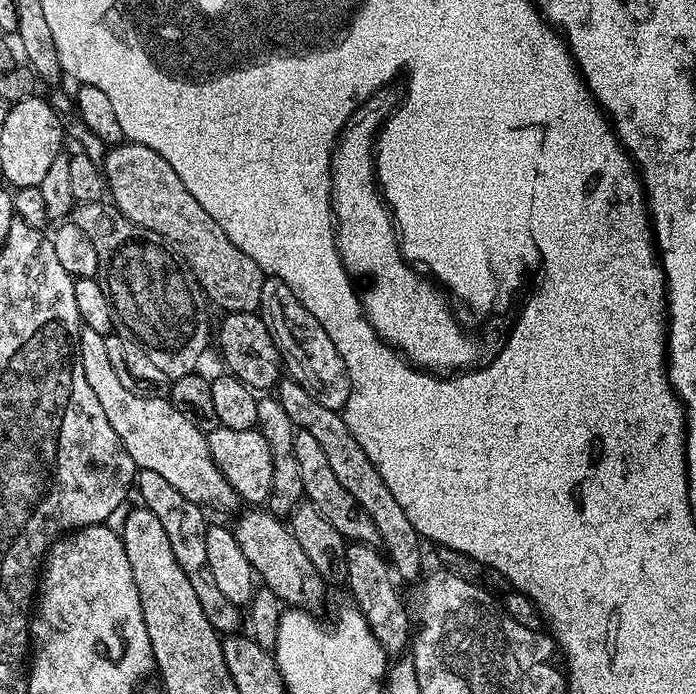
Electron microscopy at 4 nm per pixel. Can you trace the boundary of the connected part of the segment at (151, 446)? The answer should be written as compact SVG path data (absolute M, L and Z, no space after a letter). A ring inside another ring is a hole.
M91 326L80 328L82 370L86 370L86 379L97 394L102 410L106 410L110 426L114 426L137 469L154 470L154 474L162 474L170 486L180 484L184 493L192 492L192 488L200 488L200 492L204 492L204 480L208 480L208 497L213 501L212 476L216 476L220 470L212 472L215 462L208 464L208 460L204 460L204 445L208 443L208 437L200 440L205 434L200 425L192 417L179 412L171 399L146 398L126 390L118 374L114 374L114 366L110 366L104 337ZM188 440L192 440L192 444L188 444ZM200 476L204 476L204 480L200 480Z

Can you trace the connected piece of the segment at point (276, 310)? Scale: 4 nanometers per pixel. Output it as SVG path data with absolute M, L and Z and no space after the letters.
M279 277L271 278L268 283L268 290L272 293L267 303L268 318L272 320L270 326L279 347L287 357L292 356L295 362L306 370L300 376L308 390L318 397L327 409L339 411L343 407L347 395L347 373L337 352L337 347L334 346L334 342L330 341L328 328L317 316L317 313L299 298L290 284Z

